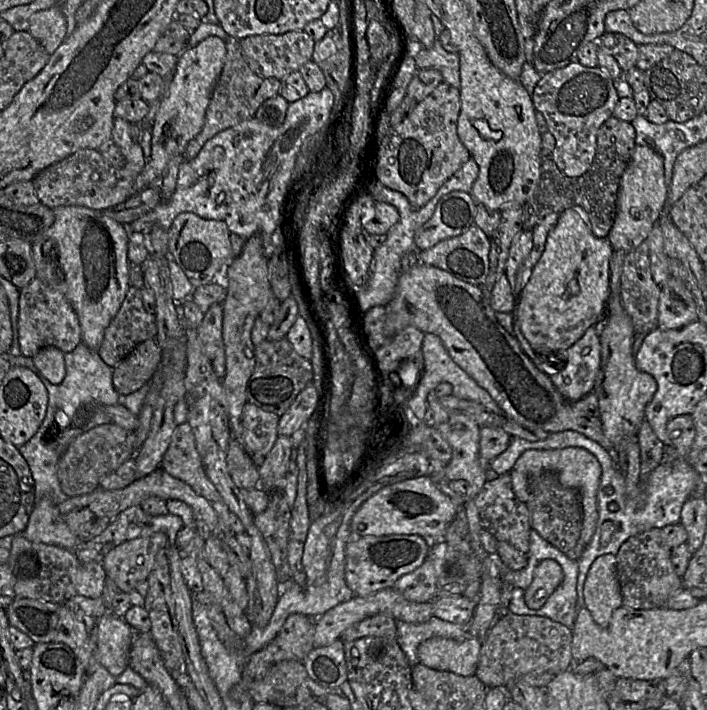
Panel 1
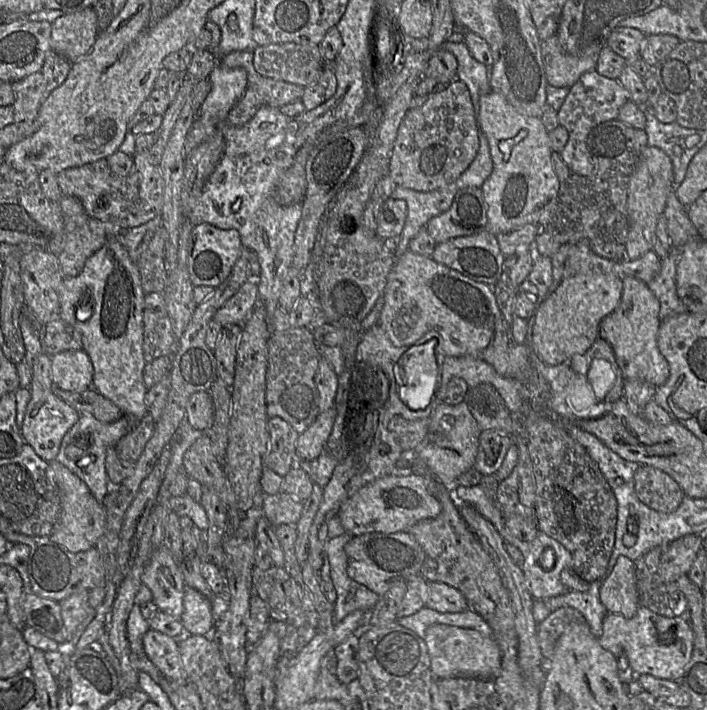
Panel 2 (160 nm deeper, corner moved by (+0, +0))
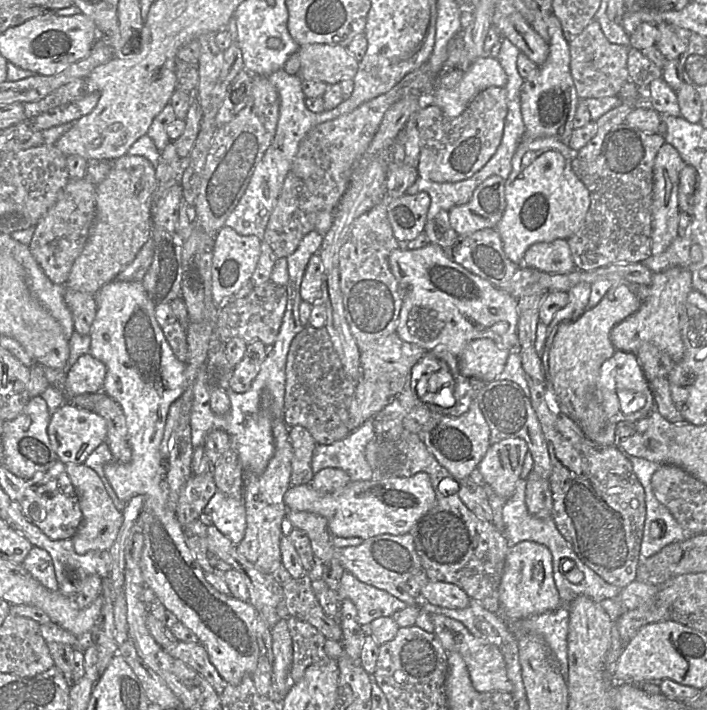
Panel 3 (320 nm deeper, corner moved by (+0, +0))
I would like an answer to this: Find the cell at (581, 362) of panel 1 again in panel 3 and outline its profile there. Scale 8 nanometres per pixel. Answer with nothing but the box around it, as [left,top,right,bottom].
[588,350,656,445]

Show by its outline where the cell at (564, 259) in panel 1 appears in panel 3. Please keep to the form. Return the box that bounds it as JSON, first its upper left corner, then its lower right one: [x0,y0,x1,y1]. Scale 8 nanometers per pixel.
[544,284,639,435]

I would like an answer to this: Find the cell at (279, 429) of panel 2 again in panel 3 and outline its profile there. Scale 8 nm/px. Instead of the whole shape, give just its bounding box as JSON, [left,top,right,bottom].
[288,426,316,485]

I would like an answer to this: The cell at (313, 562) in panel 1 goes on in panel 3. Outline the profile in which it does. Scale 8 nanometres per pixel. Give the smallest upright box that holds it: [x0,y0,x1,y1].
[340,570,408,626]

